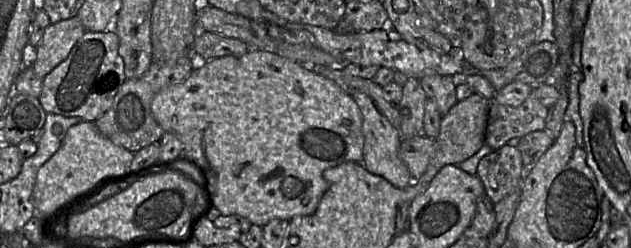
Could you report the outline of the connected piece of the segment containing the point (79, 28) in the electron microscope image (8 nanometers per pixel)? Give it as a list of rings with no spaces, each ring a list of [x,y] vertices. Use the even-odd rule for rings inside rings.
[[[78,16],[51,23],[36,47],[37,55],[33,63],[36,75],[43,79],[63,62],[85,32],[86,29]]]

